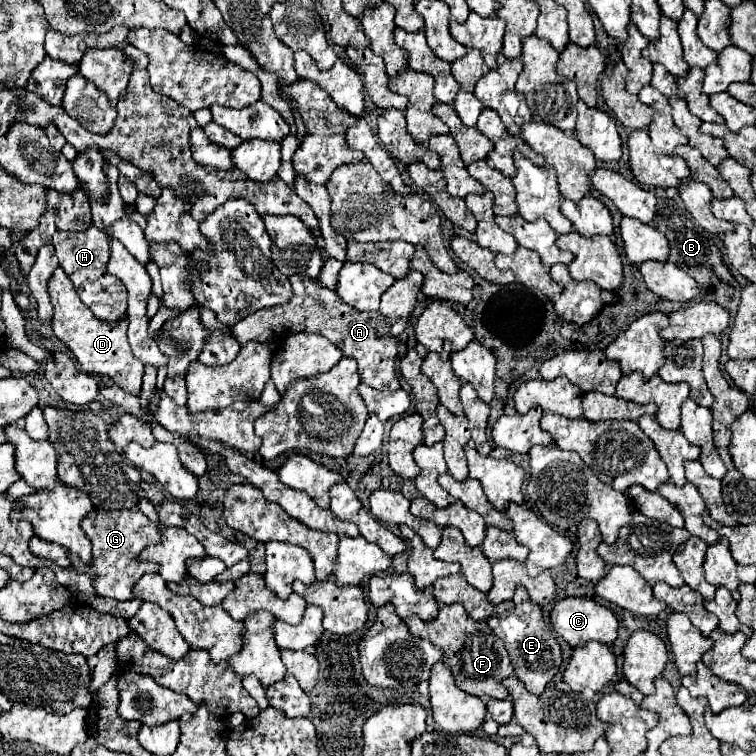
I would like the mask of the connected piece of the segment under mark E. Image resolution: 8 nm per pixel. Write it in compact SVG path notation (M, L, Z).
M517 587L515 595L513 595L513 603L515 607L511 611L493 615L487 619L489 629L503 639L505 649L509 653L511 663L517 669L517 677L525 683L527 691L539 695L543 693L545 685L559 673L563 657L561 657L561 647L557 643L557 639L551 633L551 627L543 621L543 611L537 603L533 603L529 599L529 593L525 587Z

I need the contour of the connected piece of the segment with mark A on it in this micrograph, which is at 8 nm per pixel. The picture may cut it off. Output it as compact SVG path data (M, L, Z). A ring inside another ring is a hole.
M291 275L289 277L291 281L291 289L293 289L293 297L283 303L283 305L277 305L277 307L271 307L271 309L259 309L251 315L247 315L245 319L241 319L239 323L233 325L233 337L245 345L247 341L269 341L271 337L273 339L285 339L293 333L299 333L299 331L309 331L309 333L321 333L323 337L327 337L333 345L337 345L345 357L353 357L359 365L359 377L363 383L379 389L379 391L395 391L399 389L399 381L397 381L397 375L395 375L395 357L397 357L397 339L389 333L389 321L387 317L383 317L379 311L357 311L357 309L351 309L349 305L343 305L339 301L339 297L321 285L319 279L311 279L307 275Z

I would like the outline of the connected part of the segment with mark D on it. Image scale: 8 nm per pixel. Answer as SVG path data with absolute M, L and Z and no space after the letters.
M59 267L57 273L53 273L53 279L49 281L49 295L51 303L55 307L53 315L53 333L59 341L63 341L71 353L77 357L81 369L89 375L107 375L115 383L119 383L129 393L141 391L141 377L143 377L143 363L131 353L129 341L127 341L127 315L119 321L101 321L93 315L87 305L79 299L75 289L71 289L69 277Z

